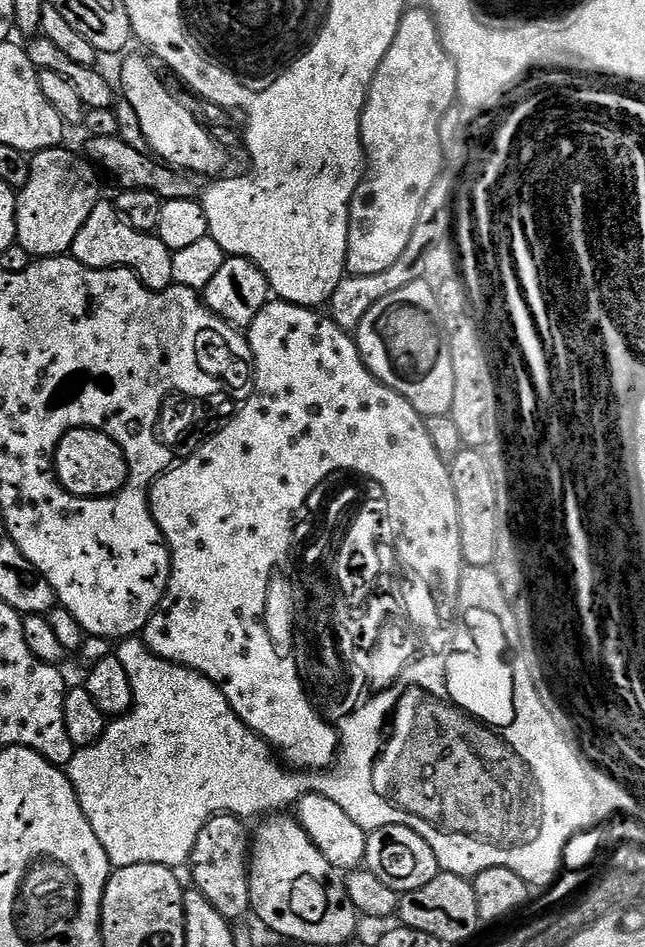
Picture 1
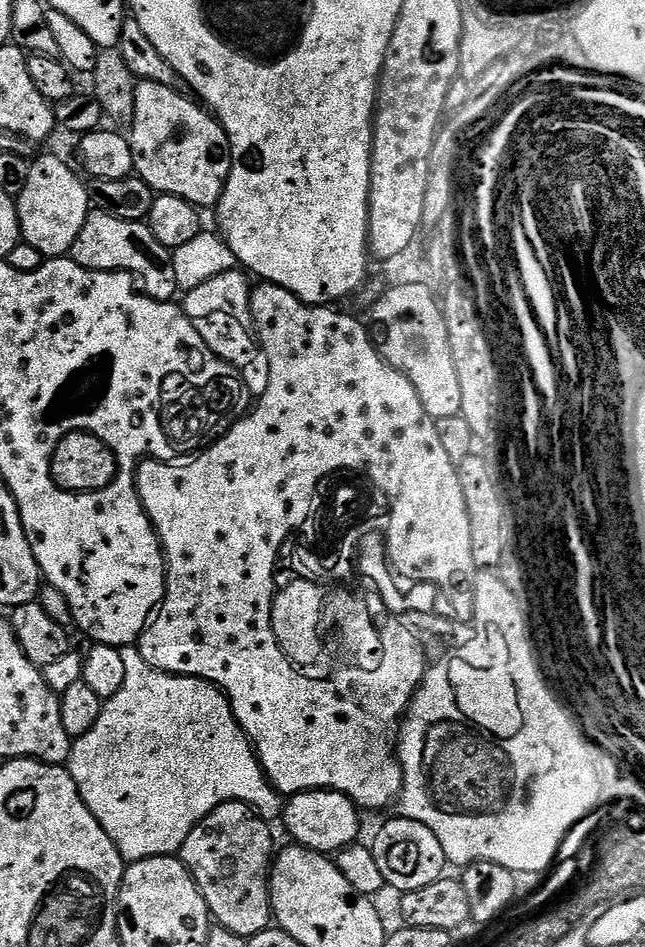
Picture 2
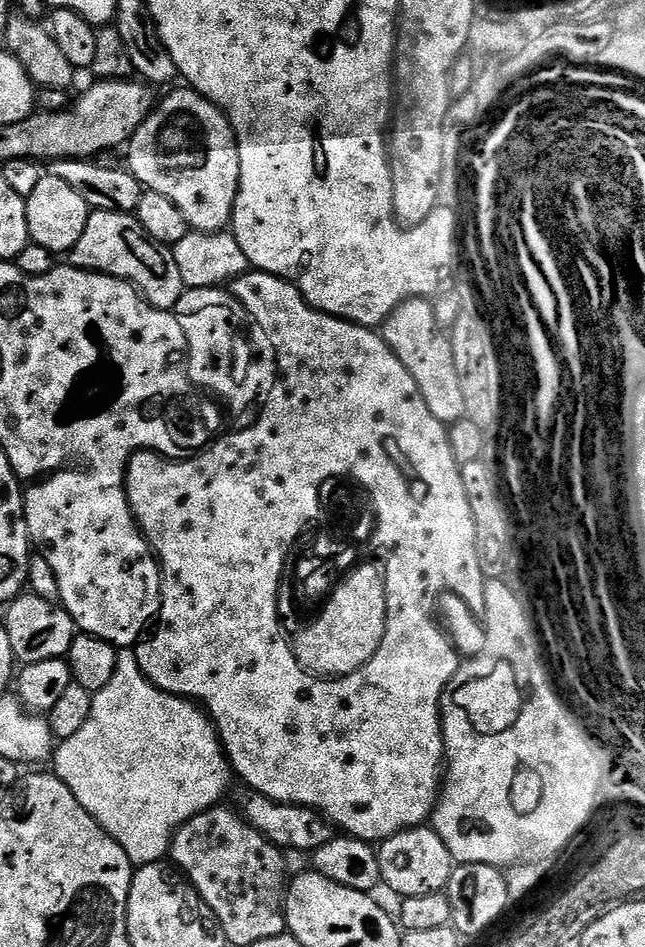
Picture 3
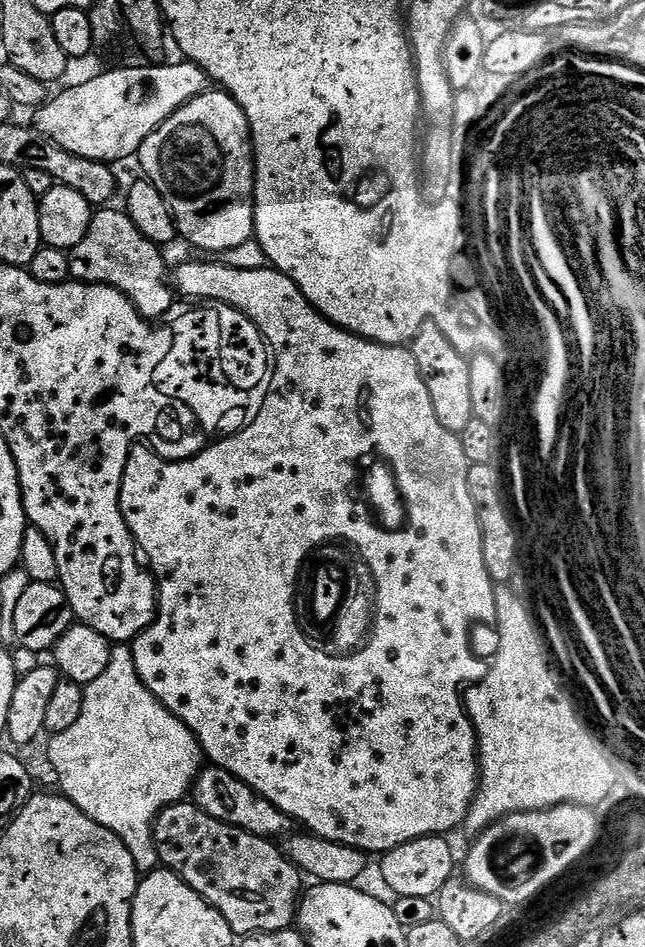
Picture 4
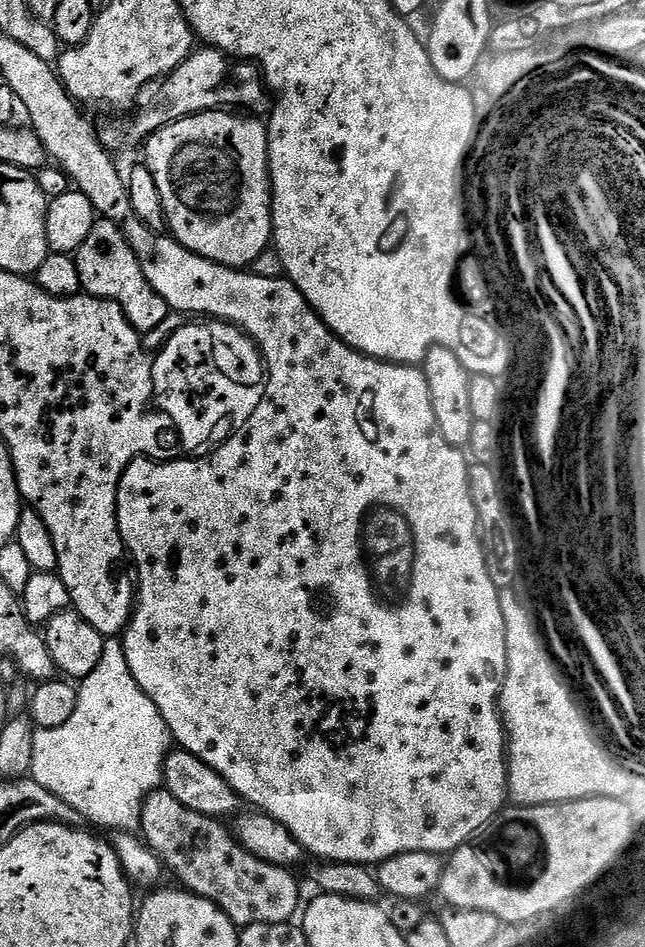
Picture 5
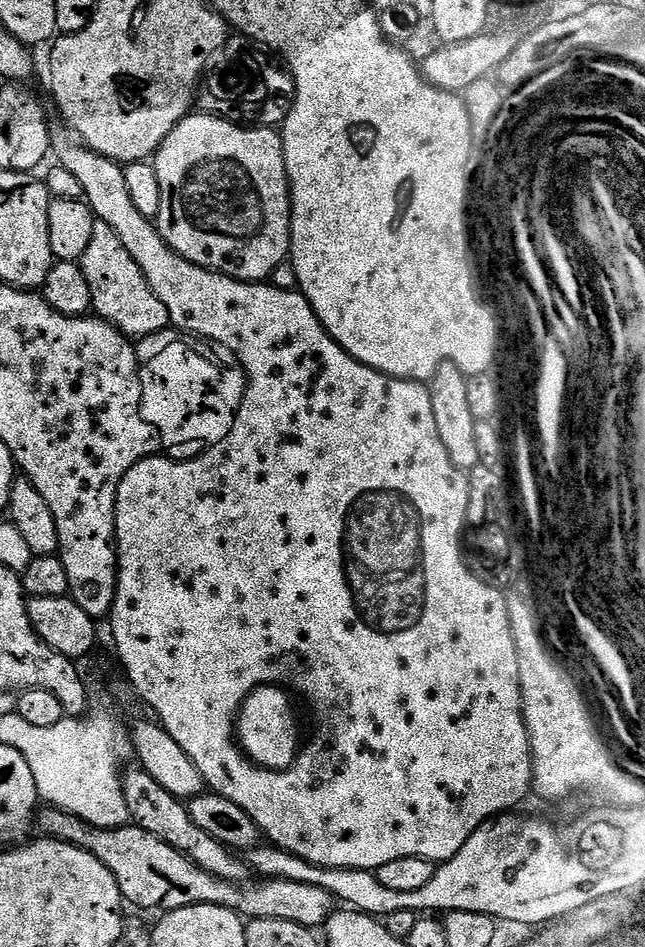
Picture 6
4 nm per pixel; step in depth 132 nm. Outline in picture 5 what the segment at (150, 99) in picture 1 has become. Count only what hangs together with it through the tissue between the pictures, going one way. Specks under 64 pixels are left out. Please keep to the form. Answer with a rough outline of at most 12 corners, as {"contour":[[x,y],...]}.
{"contour":[[199,112],[148,137],[167,231],[251,269],[272,243],[263,119]]}

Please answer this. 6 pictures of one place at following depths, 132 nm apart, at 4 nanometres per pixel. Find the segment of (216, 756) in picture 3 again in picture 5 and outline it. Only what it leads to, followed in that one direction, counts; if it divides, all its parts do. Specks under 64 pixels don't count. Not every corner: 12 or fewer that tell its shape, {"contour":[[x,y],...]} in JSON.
{"contour":[[105,639],[63,726],[35,729],[31,779],[136,832],[174,748]]}

